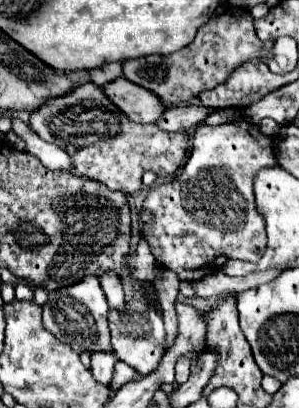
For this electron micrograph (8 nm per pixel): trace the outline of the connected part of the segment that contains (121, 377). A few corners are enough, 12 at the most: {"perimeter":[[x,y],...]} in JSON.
{"perimeter":[[123,361],[115,363],[109,389],[117,391],[133,375],[129,365]]}

